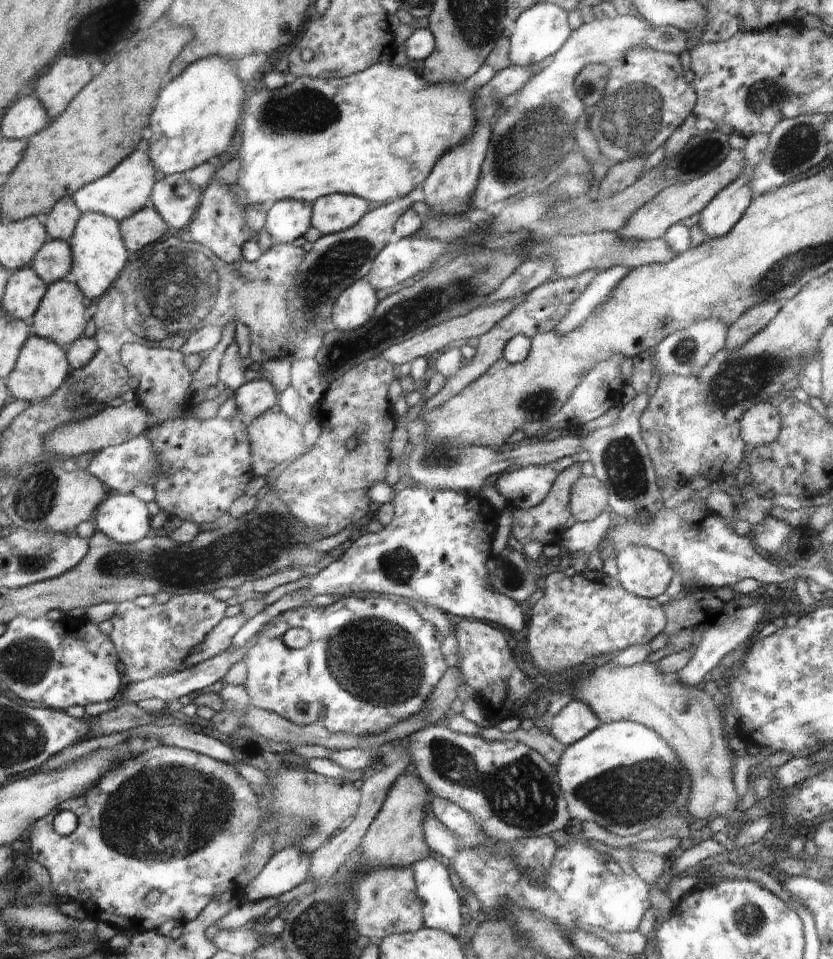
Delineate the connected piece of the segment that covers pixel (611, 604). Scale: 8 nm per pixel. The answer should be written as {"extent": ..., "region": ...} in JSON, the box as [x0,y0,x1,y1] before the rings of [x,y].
{"extent":[526,569,667,673],"region":[[[586,569],[574,576],[566,576],[563,572],[554,571],[545,574],[544,594],[532,608],[526,626],[527,652],[532,656],[532,663],[540,670],[560,673],[561,670],[584,664],[588,658],[600,654],[614,654],[618,650],[637,644],[650,643],[667,623],[663,605],[657,599],[645,599],[629,592],[616,578],[608,576],[604,571],[589,571]]]}

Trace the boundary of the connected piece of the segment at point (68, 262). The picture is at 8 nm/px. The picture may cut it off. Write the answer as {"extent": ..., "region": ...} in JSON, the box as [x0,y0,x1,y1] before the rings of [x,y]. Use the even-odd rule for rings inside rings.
{"extent":[30,239,73,284],"region":[[[52,239],[43,244],[42,250],[30,265],[46,283],[52,284],[69,279],[73,268],[73,256],[71,245],[67,241]]]}

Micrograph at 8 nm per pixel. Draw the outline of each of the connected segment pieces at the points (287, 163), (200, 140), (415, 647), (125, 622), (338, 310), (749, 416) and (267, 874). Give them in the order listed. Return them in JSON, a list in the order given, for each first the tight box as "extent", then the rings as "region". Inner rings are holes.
[{"extent":[238,62,477,207],"region":[[[391,62],[376,63],[366,71],[357,72],[342,78],[312,78],[296,77],[288,80],[278,90],[260,90],[248,98],[248,116],[244,116],[242,128],[242,148],[240,148],[240,160],[242,168],[238,174],[238,186],[246,194],[245,204],[263,204],[271,207],[277,200],[298,199],[313,203],[320,197],[331,194],[347,194],[364,197],[364,200],[376,200],[382,204],[391,203],[409,195],[414,188],[424,184],[430,171],[435,167],[438,159],[450,149],[457,147],[464,139],[475,134],[477,129],[477,92],[465,89],[464,83],[453,85],[452,83],[430,84],[424,80],[412,67],[396,66]]]},{"extent":[148,56,242,176],"region":[[[220,56],[198,60],[184,76],[178,76],[164,86],[160,108],[156,108],[156,116],[152,116],[148,148],[148,152],[152,152],[149,159],[160,169],[162,176],[183,173],[208,162],[212,156],[220,156],[234,136],[242,114],[242,100],[242,80],[238,78],[234,64]]]},{"extent":[242,594,448,738],"region":[[[365,594],[359,596],[337,597],[334,602],[317,607],[300,607],[299,609],[290,609],[286,613],[273,617],[268,621],[255,636],[253,645],[250,645],[245,652],[242,664],[247,665],[247,680],[243,687],[247,689],[247,695],[251,697],[251,704],[258,708],[278,714],[286,720],[300,725],[301,727],[321,722],[330,732],[354,734],[360,738],[368,736],[378,736],[381,732],[386,732],[388,728],[396,726],[398,722],[413,717],[424,708],[426,699],[429,697],[436,683],[447,671],[448,665],[440,651],[442,641],[445,636],[436,630],[432,622],[422,620],[416,609],[408,606],[408,603],[402,599],[396,599],[391,596],[377,596],[376,594]],[[290,628],[306,628],[311,634],[310,643],[302,649],[293,649],[284,645],[283,634]]]},{"extent":[109,592,226,684],"region":[[[187,592],[183,595],[171,595],[166,603],[152,603],[149,607],[139,607],[134,601],[116,602],[116,612],[110,619],[113,624],[112,632],[109,634],[113,642],[120,662],[124,663],[124,674],[127,684],[150,679],[158,675],[164,669],[171,669],[184,659],[187,659],[196,647],[207,638],[208,634],[226,616],[225,602],[218,602],[210,592]]]},{"extent":[331,278,380,331],"region":[[[364,278],[343,290],[334,301],[331,322],[334,329],[351,331],[363,326],[375,314],[379,306],[380,292],[373,289]]]},{"extent":[740,401,781,448],"region":[[[762,401],[750,407],[740,421],[741,437],[752,448],[770,444],[781,429],[781,416],[774,404]]]},{"extent":[245,847,311,902],"region":[[[294,847],[272,855],[260,872],[245,886],[247,902],[277,898],[300,886],[310,876],[311,855],[302,855]]]}]

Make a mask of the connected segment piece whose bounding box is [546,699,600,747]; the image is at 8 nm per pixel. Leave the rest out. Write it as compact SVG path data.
M574 699L569 701L546 725L556 740L566 747L584 738L599 726L599 718L594 714L594 711L587 704Z

